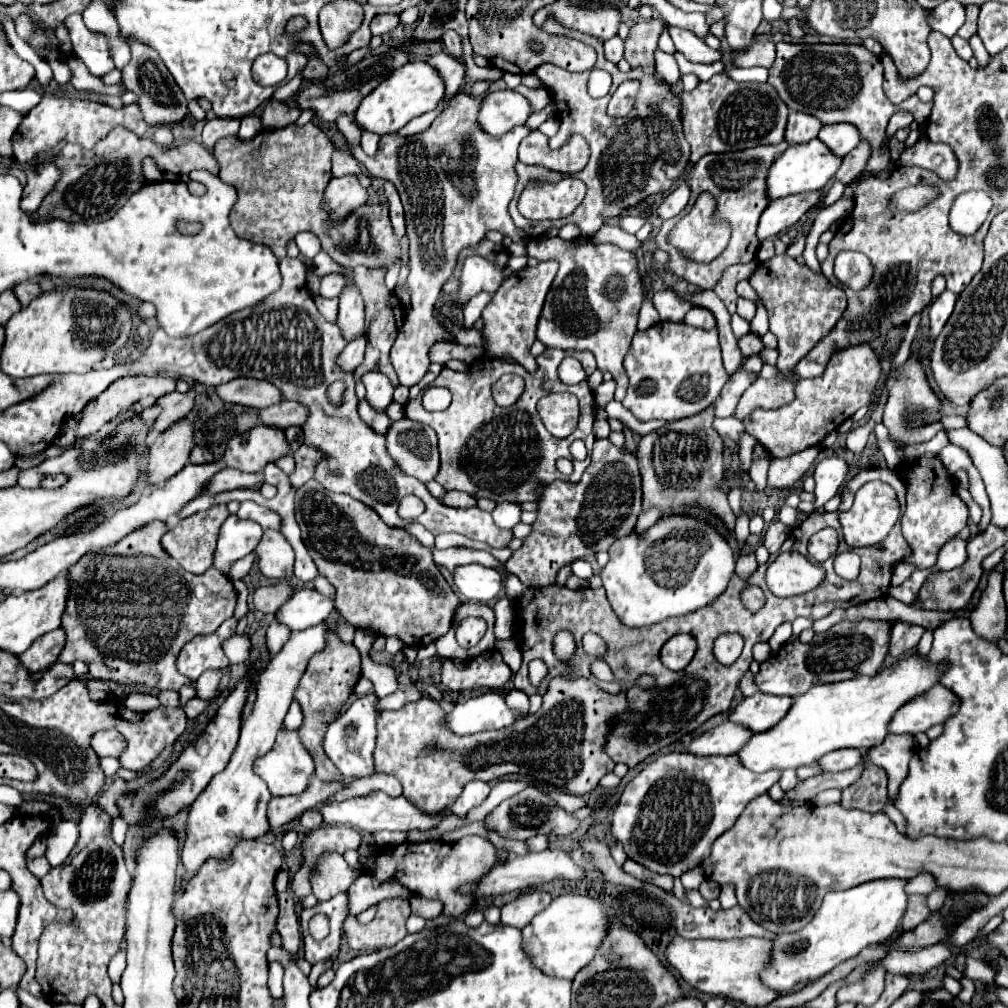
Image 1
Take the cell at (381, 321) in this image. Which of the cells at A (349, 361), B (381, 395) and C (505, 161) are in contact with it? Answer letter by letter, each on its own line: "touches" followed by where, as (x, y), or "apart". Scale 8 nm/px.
A: touches (364, 351)
B: touches (381, 372)
C: touches (391, 349)

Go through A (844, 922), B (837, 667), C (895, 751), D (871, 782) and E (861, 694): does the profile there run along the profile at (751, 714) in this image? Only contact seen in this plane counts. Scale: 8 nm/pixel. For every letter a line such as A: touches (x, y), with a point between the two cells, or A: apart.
A: apart
B: touches (775, 695)
C: apart
D: apart
E: touches (776, 722)

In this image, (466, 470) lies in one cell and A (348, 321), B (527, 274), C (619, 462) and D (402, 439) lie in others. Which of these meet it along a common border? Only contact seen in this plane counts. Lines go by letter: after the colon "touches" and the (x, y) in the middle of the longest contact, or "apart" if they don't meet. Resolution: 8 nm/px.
A: apart
B: touches (526, 368)
C: touches (582, 474)
D: touches (437, 439)

